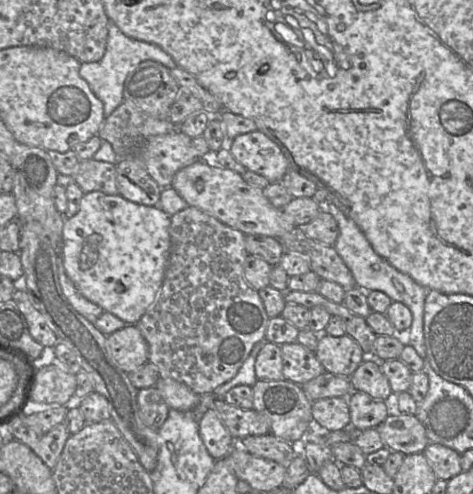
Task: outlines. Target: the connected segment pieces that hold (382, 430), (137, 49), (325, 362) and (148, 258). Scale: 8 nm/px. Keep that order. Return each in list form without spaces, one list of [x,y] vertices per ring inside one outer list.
[[[415,415],[388,416],[377,428],[384,448],[405,456],[422,453],[430,444],[425,428]]]
[[[108,19],[107,45],[102,59],[97,62],[81,63],[79,70],[80,76],[102,102],[105,117],[109,116],[124,100],[124,84],[129,73],[146,60],[157,61],[169,69],[177,67],[173,58],[161,47],[126,36]]]
[[[319,335],[315,351],[326,372],[350,378],[358,366],[367,358],[360,345],[349,335]]]
[[[84,193],[77,213],[64,220],[62,256],[77,290],[126,324],[135,324],[154,303],[170,250],[171,216],[159,206],[131,202],[120,194]]]

